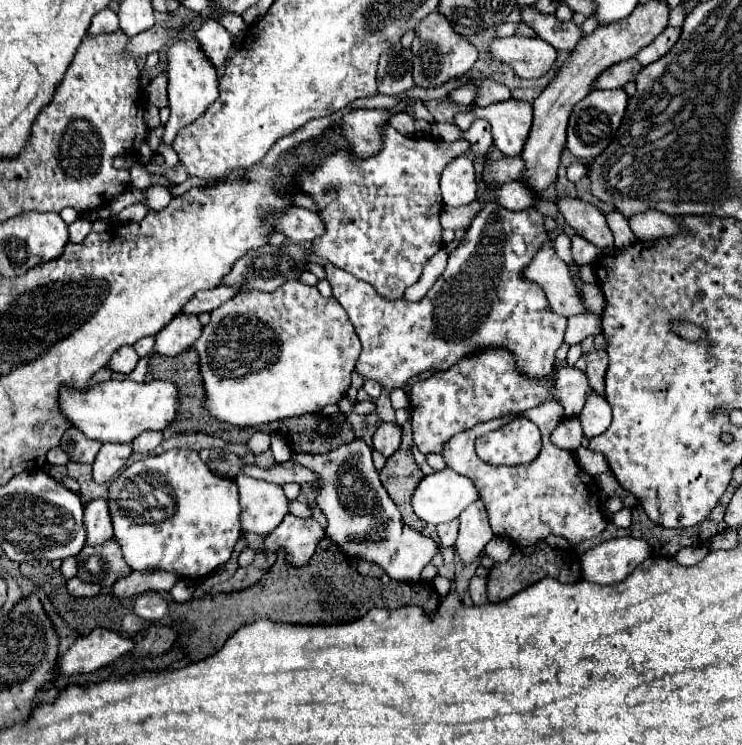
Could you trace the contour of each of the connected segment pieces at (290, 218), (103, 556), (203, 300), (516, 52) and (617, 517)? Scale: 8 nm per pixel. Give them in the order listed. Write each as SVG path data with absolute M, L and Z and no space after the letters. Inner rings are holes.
M293 207L285 217L281 217L281 225L277 225L277 231L287 235L293 241L313 241L315 237L321 237L325 233L323 219L309 209Z
M111 539L103 545L91 547L85 545L85 549L79 553L79 573L77 577L83 581L97 581L103 587L113 585L113 581L125 577L131 573L131 567L125 563L121 545ZM83 569L87 569L91 575L83 575Z
M221 285L221 287L215 287L211 291L201 291L181 311L183 313L191 313L191 315L199 315L203 311L211 313L213 309L217 309L219 305L229 301L239 291L241 291L241 287L235 287L235 285Z
M505 37L491 43L491 53L513 67L521 79L539 79L555 63L557 51L539 37Z
M621 509L619 513L615 513L613 515L613 523L617 525L617 527L621 528L629 528L632 522L632 511L631 509Z

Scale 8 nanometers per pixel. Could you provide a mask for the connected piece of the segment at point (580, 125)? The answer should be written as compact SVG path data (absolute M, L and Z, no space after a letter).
M623 89L591 91L585 99L581 99L573 107L573 113L569 117L569 127L567 127L567 149L579 159L597 157L615 137L621 119L625 115L625 107L627 107L627 93Z

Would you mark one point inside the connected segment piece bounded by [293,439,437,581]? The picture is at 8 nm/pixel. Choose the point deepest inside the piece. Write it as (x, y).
(363, 519)

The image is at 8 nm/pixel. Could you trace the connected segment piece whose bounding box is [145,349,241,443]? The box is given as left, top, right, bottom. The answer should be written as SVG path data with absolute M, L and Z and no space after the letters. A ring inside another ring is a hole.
M189 349L189 351L185 351L185 353L177 355L177 357L153 355L149 359L149 371L147 371L145 379L147 381L153 381L153 379L171 379L173 383L177 383L179 393L181 393L181 405L179 405L177 421L173 421L173 425L171 425L173 431L183 431L183 433L197 431L197 433L221 437L227 443L231 443L231 439L241 441L241 429L239 427L231 427L227 423L221 423L221 421L213 419L209 415L209 411L205 409L205 387L203 387L203 379L201 379L201 371L199 371L199 359L197 359L197 353L193 349Z

